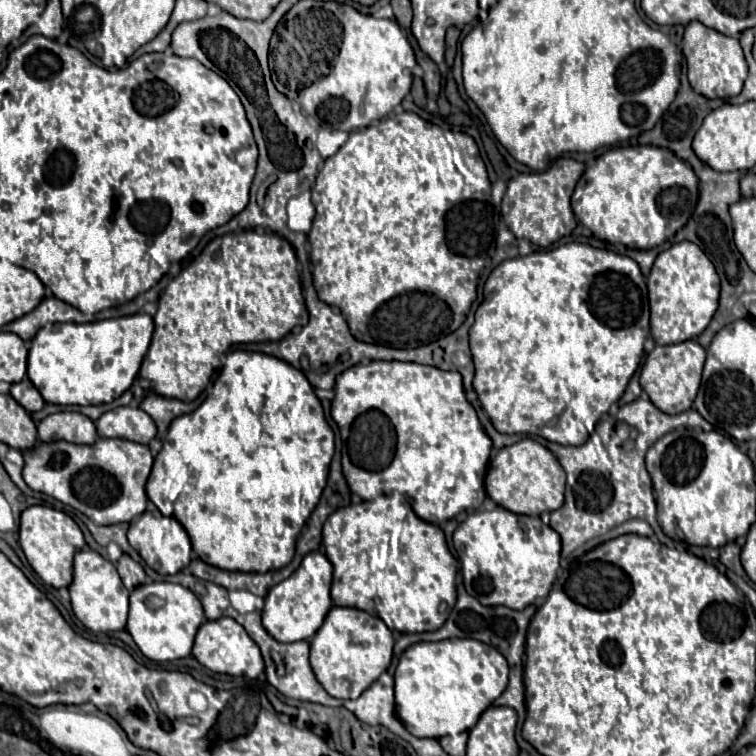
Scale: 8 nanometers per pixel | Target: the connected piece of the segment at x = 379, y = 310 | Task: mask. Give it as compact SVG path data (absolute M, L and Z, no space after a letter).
M415 112L395 114L381 120L379 124L351 132L345 146L341 146L337 154L333 154L331 158L323 162L323 172L319 170L317 182L311 188L311 198L313 198L313 206L317 214L313 218L313 228L307 234L307 240L311 244L313 284L319 298L327 302L329 306L337 306L341 314L347 316L351 334L361 342L381 344L381 346L391 346L391 348L417 348L417 346L435 342L449 332L455 332L463 324L471 308L471 302L477 296L479 270L485 266L487 258L491 258L495 252L495 228L497 228L499 214L491 202L491 186L485 164L479 156L479 148L471 136L429 124L423 118L419 118Z

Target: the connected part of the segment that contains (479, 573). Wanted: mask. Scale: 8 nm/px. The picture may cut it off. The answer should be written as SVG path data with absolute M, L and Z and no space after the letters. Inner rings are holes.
M499 506L491 512L473 512L453 532L453 546L461 560L465 590L485 606L503 604L513 610L523 610L525 606L545 598L557 578L561 538L551 526L545 526L539 518L533 516L519 516Z

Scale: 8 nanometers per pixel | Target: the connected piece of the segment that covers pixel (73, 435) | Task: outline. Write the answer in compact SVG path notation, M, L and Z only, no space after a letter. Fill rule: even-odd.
M57 412L41 420L39 440L55 442L65 440L73 444L91 444L97 440L95 424L79 412Z

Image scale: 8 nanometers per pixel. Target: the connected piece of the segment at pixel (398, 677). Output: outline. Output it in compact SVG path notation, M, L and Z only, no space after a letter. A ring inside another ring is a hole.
M473 638L417 642L399 658L394 673L397 718L417 738L455 736L471 730L481 712L507 688L509 666L499 650Z

